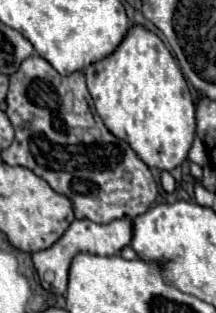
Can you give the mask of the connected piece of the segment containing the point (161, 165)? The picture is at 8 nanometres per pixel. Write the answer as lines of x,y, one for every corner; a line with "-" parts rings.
132,26
118,50
86,68
84,76
106,128
116,138
124,138
146,166
172,172
188,160
196,138
194,100
172,54
156,34

